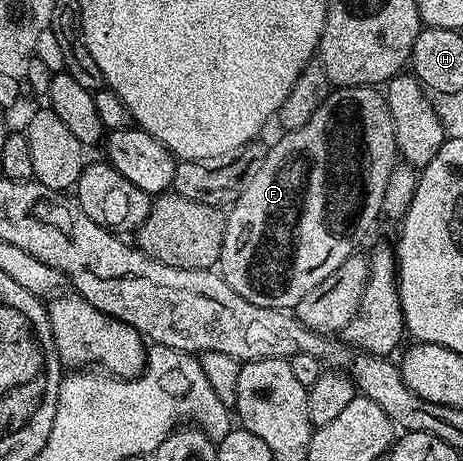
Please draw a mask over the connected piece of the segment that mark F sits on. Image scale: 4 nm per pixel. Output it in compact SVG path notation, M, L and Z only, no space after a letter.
M374 86L335 87L329 98L320 106L320 110L316 110L316 114L312 114L312 118L308 118L308 122L304 122L304 126L282 134L282 137L274 145L271 143L267 147L264 162L260 162L260 170L256 170L256 174L252 174L252 178L244 186L237 202L229 205L228 211L225 213L226 229L224 230L222 253L219 254L217 263L224 282L228 282L228 286L232 286L232 290L236 290L236 294L240 294L240 298L248 298L248 302L252 302L255 306L283 310L297 309L300 298L304 298L304 294L308 294L308 290L316 290L316 286L320 286L320 282L324 282L324 278L331 276L348 257L359 251L358 243L361 242L362 235L377 222L378 216L380 220L383 215L384 186L388 186L388 174L392 174L398 159L396 130L392 126L392 114L388 110L385 95Z

